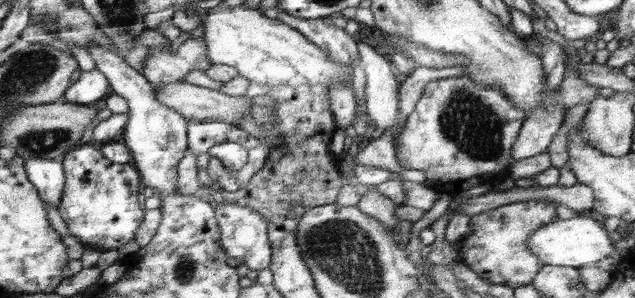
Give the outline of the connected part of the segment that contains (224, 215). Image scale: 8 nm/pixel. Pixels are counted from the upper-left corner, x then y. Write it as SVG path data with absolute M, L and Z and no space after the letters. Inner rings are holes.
M225 202L224 205L218 205L217 220L223 251L230 257L243 259L243 265L249 270L261 272L270 267L272 251L268 236L269 225L258 211Z

